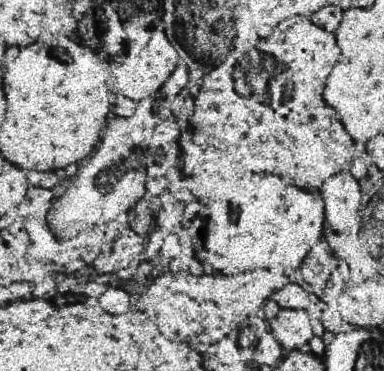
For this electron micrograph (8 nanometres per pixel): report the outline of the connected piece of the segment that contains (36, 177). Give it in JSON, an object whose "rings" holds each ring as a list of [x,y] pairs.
{"rings":[[[29,172],[29,186],[39,186],[39,188],[53,188],[59,182],[57,172]]]}

